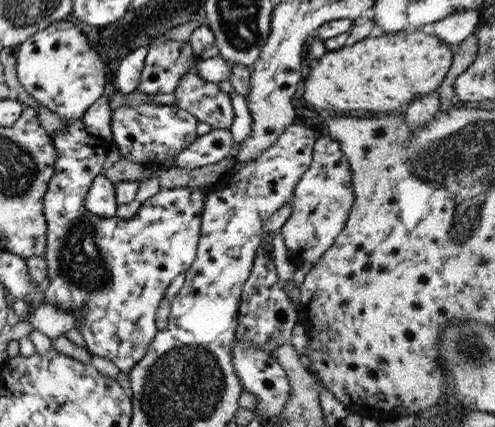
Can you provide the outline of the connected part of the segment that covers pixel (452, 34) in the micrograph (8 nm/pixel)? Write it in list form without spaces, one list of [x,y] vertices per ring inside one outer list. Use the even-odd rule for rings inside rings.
[[[479,8],[448,15],[433,23],[433,35],[447,45],[461,43],[473,33],[478,20]]]

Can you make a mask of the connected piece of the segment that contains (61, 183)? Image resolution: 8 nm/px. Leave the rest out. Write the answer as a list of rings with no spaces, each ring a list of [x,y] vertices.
[[[77,118],[77,120],[63,120],[63,125],[65,125],[63,131],[59,130],[57,133],[51,135],[53,147],[57,151],[57,160],[53,164],[53,176],[49,178],[47,190],[45,190],[42,198],[42,212],[46,222],[45,254],[43,258],[45,259],[45,268],[47,269],[48,284],[41,290],[41,295],[43,295],[41,300],[43,303],[51,303],[55,307],[75,309],[77,315],[79,315],[79,326],[77,326],[77,329],[85,342],[84,346],[88,352],[106,358],[120,372],[127,374],[133,368],[133,365],[141,360],[141,357],[147,351],[147,347],[149,347],[149,343],[151,343],[153,337],[155,337],[155,333],[157,333],[155,326],[157,307],[159,301],[164,297],[164,291],[167,289],[167,285],[169,285],[171,279],[177,276],[177,274],[184,273],[195,258],[197,241],[200,237],[201,210],[203,210],[203,202],[205,202],[207,190],[203,191],[203,189],[189,187],[160,189],[155,195],[143,201],[139,207],[139,211],[127,221],[121,220],[121,218],[117,218],[115,215],[111,218],[99,218],[99,216],[87,212],[83,203],[85,203],[85,195],[93,178],[97,177],[97,174],[104,172],[103,162],[108,153],[108,149],[96,146],[93,136],[87,134],[84,130],[85,126],[83,126],[82,118]]]

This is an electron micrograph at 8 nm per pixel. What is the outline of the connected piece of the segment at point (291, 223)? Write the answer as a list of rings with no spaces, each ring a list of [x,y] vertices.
[[[332,137],[317,138],[313,146],[313,160],[293,187],[289,204],[291,212],[277,231],[281,232],[283,244],[289,250],[287,254],[293,262],[314,263],[341,232],[353,204],[349,163]]]

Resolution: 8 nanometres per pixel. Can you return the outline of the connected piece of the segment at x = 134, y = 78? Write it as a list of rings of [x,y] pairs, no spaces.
[[[147,47],[135,48],[133,52],[119,61],[119,65],[112,78],[114,91],[119,92],[119,94],[129,94],[129,92],[137,90],[146,52]]]

